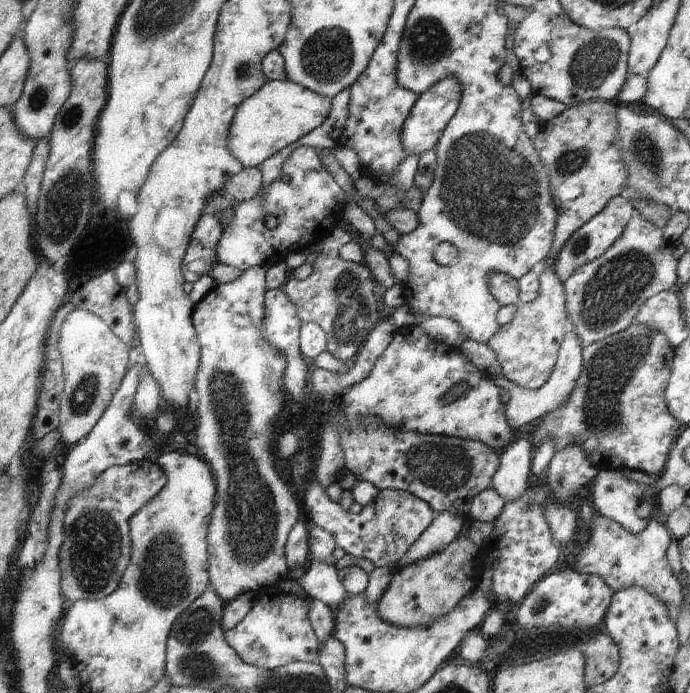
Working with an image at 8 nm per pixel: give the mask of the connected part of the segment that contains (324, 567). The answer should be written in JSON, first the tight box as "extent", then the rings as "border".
{"extent":[297,559,347,611],"border":[[[311,559],[306,571],[297,581],[313,599],[328,604],[333,611],[342,608],[347,590],[334,564]]]}

